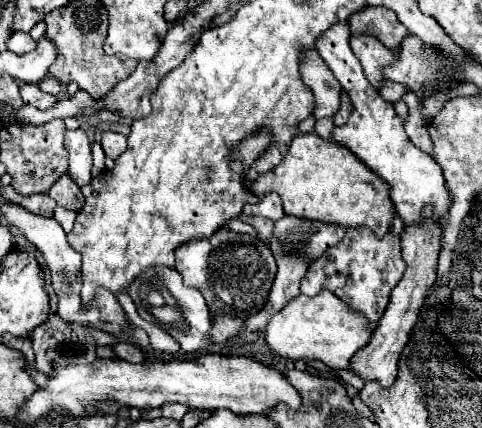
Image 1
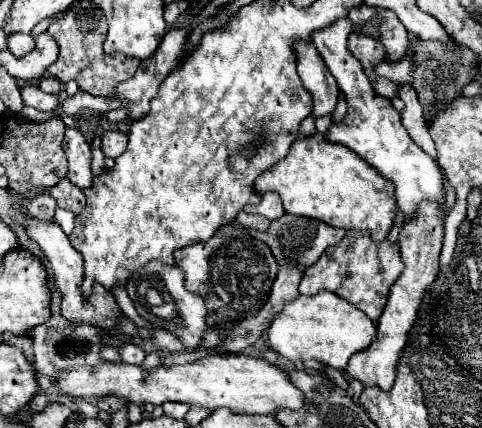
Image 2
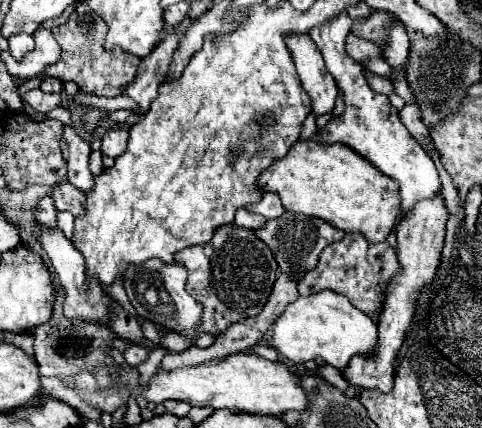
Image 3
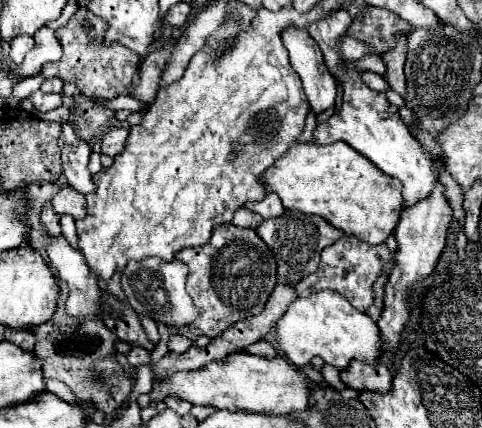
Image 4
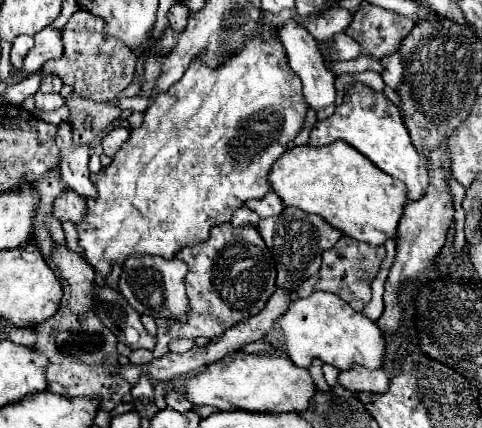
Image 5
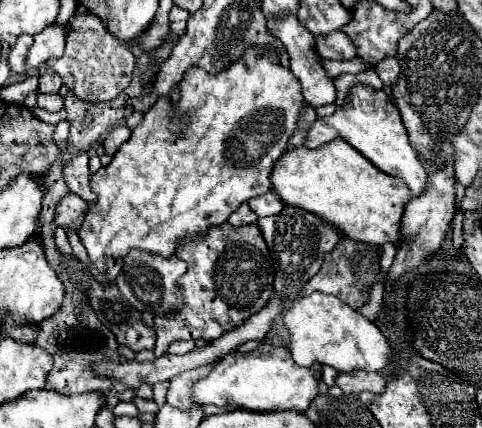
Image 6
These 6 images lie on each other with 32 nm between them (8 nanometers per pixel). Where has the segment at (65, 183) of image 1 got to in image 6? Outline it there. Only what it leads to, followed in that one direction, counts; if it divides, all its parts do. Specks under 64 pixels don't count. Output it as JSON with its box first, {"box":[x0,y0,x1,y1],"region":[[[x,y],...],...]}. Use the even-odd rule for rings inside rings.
{"box":[56,194,88,230],"region":[[[68,194],[62,202],[60,202],[60,206],[58,206],[58,210],[56,210],[56,224],[58,226],[62,226],[62,228],[70,228],[70,230],[78,230],[80,228],[80,224],[82,224],[82,220],[84,220],[84,214],[86,214],[86,210],[88,210],[88,204],[82,200],[82,198],[78,198],[76,194]]]}

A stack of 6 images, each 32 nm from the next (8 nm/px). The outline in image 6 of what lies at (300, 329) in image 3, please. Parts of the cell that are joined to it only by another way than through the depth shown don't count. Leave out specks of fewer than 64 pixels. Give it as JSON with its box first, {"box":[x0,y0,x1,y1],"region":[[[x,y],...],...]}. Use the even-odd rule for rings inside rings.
{"box":[284,292,394,372],"region":[[[314,292],[296,300],[294,306],[286,312],[284,324],[290,338],[290,352],[298,366],[312,366],[314,362],[320,362],[322,366],[332,366],[338,372],[380,372],[390,364],[394,354],[388,338],[374,322],[336,296],[322,292]]]}

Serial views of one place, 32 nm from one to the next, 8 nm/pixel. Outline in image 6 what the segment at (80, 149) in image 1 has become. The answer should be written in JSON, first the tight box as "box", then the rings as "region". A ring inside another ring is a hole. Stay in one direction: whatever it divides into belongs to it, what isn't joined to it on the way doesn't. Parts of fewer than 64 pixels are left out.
{"box":[54,120,96,202],"region":[[[60,120],[60,122],[56,124],[56,130],[54,130],[54,142],[58,144],[58,148],[60,148],[60,150],[64,150],[64,148],[66,148],[68,128],[70,128],[70,124],[68,124],[66,120]],[[80,154],[72,160],[72,164],[66,166],[64,170],[68,188],[72,194],[84,198],[86,202],[94,202],[96,196],[90,190],[90,172],[88,172],[88,154]]]}

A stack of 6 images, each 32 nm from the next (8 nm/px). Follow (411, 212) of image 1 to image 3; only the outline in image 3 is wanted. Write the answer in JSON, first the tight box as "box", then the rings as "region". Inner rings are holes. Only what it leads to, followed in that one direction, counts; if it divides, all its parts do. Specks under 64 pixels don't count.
{"box":[308,12,440,210],"region":[[[342,12],[336,18],[328,20],[326,24],[310,28],[310,32],[308,32],[310,38],[318,44],[328,72],[336,78],[338,86],[344,92],[344,112],[340,116],[332,116],[332,120],[322,130],[318,130],[316,136],[322,144],[332,144],[332,142],[348,144],[352,150],[356,150],[368,162],[372,162],[382,174],[398,180],[402,210],[410,210],[416,204],[416,200],[436,196],[436,192],[440,190],[438,170],[436,170],[432,158],[412,138],[408,128],[400,122],[398,110],[388,102],[388,96],[376,94],[374,90],[370,90],[360,64],[352,62],[352,58],[346,56],[344,40],[346,40],[350,28],[352,28],[352,20],[346,12]]]}

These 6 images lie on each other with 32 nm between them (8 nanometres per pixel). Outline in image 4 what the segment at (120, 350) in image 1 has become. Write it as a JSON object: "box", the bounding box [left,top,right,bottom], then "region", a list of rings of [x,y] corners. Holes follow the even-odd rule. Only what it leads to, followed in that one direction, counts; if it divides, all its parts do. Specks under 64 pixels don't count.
{"box":[126,348,150,366],"region":[[[132,348],[126,358],[128,358],[130,366],[142,366],[142,364],[150,362],[150,352],[144,348]]]}

